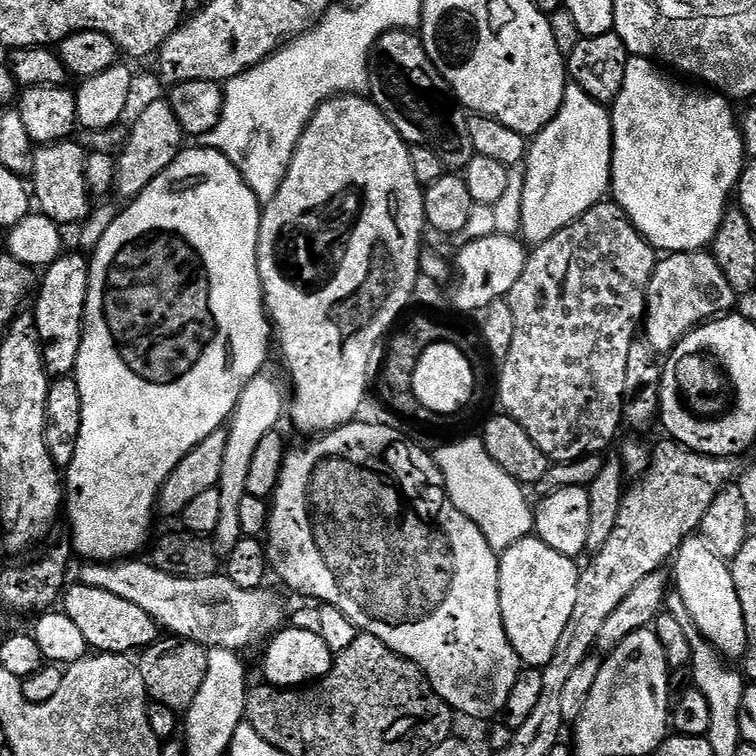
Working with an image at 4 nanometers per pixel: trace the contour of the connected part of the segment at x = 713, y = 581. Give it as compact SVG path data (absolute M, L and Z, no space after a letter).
M693 534L686 542L682 542L682 546L676 551L675 564L674 590L679 593L682 602L686 602L686 610L690 610L690 618L694 618L694 626L702 630L704 637L718 649L721 656L732 662L743 661L744 655L748 653L746 614L742 614L742 602L738 602L738 590L734 590L734 578L729 561L718 555L703 536Z

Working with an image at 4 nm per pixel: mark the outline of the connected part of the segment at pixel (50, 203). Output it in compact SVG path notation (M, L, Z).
M72 138L45 144L33 151L30 188L34 193L34 204L39 215L50 218L61 226L80 224L87 218L94 200L86 182L85 159L86 151L83 146Z

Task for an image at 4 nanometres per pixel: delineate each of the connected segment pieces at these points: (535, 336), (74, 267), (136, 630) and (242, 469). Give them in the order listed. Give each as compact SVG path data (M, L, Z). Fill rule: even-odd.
M601 202L596 204L582 218L570 222L558 234L554 234L546 242L535 245L528 253L528 261L519 276L518 282L514 282L514 290L510 290L506 297L510 310L514 310L514 342L510 346L510 354L499 365L500 368L500 404L503 415L514 418L534 443L538 450L546 454L546 458L552 464L565 464L574 462L578 458L587 456L599 456L607 453L612 439L616 436L620 424L625 423L624 401L626 399L626 358L630 358L630 346L637 339L638 329L646 315L648 307L648 287L656 269L658 259L657 249L653 248L647 240L641 236L640 231L632 225L630 218L615 202Z
M72 250L65 251L63 256L59 256L53 264L49 264L47 268L43 269L42 279L38 284L38 291L34 296L34 304L36 300L36 309L34 315L36 317L36 333L40 339L40 349L42 350L42 358L44 359L44 369L48 372L49 377L59 378L61 376L72 376L76 371L76 363L78 362L78 354L82 346L82 338L84 337L84 307L88 301L88 265L90 263L87 255L79 256L78 253Z
M73 582L67 585L62 597L63 604L64 612L68 615L67 623L78 634L82 634L89 649L97 653L136 654L149 648L158 639L158 625L154 618L150 618L146 610L134 606L134 602L118 598L118 594L110 594L107 590L94 590L94 586Z
M261 374L254 377L242 390L242 398L238 398L236 408L226 425L226 455L222 458L222 478L219 482L218 494L218 526L214 533L214 543L220 554L227 554L238 546L244 536L240 515L242 514L242 498L248 495L248 479L250 478L250 462L254 462L254 450L258 450L258 442L266 438L266 434L277 431L281 426L280 419L286 416L286 396L268 377Z

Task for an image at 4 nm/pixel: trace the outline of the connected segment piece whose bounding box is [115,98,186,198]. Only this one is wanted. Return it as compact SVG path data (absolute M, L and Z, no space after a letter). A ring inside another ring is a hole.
M164 98L150 101L137 114L136 121L131 121L130 127L129 141L126 142L124 151L118 157L115 191L128 196L127 198L134 198L138 194L142 194L142 190L146 190L146 186L150 186L150 182L154 182L154 178L158 174L162 174L162 170L166 170L166 166L170 166L170 162L174 162L174 158L185 147L186 137L183 130L178 126L178 118L174 118L174 110Z

